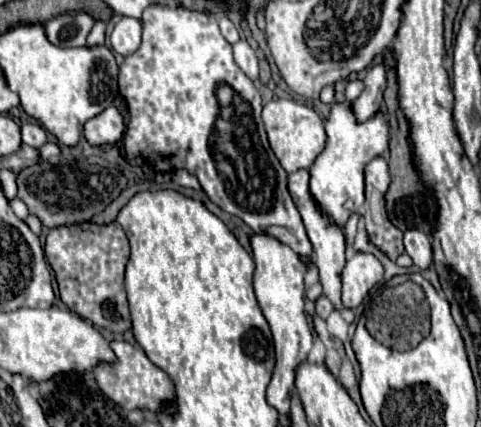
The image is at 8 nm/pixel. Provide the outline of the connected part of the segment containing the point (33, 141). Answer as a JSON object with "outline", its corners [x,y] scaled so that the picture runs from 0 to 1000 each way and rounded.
{"outline":[[[54,288],[46,293],[46,330],[67,344],[87,344],[100,330],[100,321],[91,297],[83,297],[79,288]]]}

